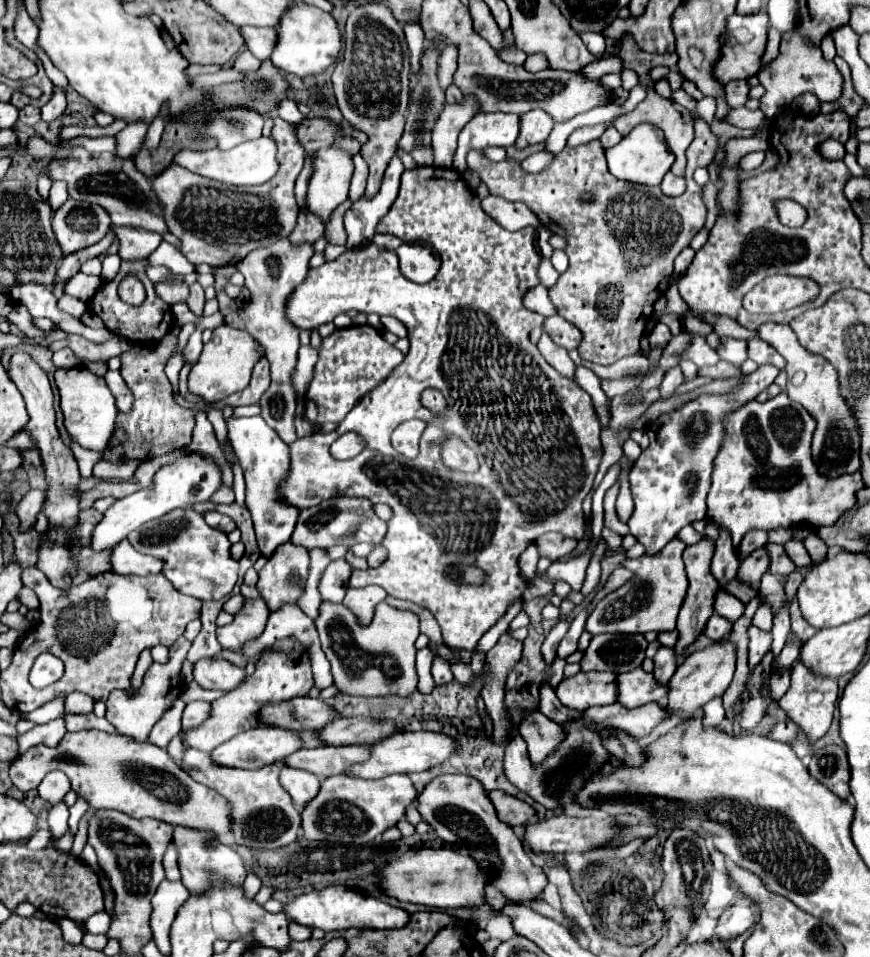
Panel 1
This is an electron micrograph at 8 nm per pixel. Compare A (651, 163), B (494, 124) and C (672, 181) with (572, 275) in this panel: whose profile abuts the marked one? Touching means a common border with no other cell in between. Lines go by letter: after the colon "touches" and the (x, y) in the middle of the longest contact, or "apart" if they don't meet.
A: touches (623, 180)
B: touches (467, 152)
C: touches (671, 196)

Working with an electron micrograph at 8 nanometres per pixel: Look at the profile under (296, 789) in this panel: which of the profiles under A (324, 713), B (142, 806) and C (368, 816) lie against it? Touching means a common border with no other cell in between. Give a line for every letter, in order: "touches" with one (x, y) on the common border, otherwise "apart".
A: apart
B: apart
C: touches (313, 798)

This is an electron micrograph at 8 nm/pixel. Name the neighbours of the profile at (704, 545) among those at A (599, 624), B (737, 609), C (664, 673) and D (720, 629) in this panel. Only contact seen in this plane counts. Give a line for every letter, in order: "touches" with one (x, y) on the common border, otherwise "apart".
A: touches (686, 587)
B: touches (714, 600)
C: touches (676, 653)
D: touches (706, 623)

